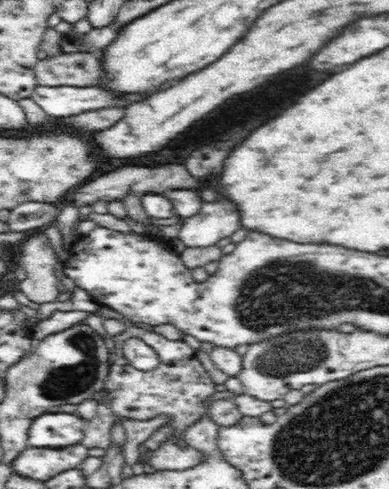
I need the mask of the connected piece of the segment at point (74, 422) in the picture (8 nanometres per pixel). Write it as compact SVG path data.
M50 411L36 417L27 432L27 446L61 449L84 438L85 421L78 414Z

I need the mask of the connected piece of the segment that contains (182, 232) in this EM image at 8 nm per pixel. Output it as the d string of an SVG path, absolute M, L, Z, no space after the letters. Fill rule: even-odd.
M202 203L198 212L183 220L177 238L187 247L214 246L238 228L238 214L228 204Z

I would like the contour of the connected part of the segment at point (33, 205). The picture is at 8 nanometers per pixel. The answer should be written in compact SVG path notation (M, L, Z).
M24 202L10 209L7 232L26 232L53 224L58 214L58 205L46 202Z

